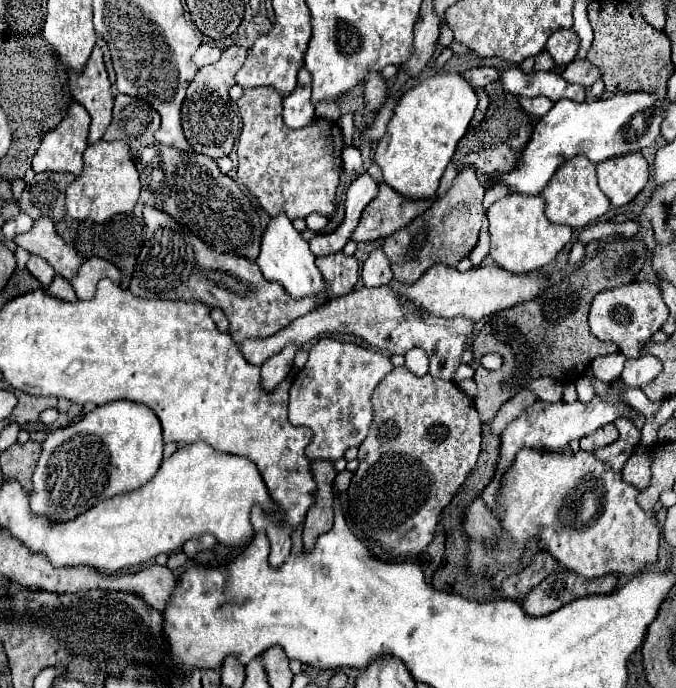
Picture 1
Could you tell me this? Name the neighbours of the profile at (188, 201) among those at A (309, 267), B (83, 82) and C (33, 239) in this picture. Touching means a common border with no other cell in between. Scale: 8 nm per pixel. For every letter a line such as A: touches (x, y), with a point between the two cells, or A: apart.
A: touches (259, 245)
B: touches (111, 118)
C: apart

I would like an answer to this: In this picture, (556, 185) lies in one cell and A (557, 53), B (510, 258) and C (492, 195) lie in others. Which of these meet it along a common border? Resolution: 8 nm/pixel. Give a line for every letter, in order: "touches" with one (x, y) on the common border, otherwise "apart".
A: apart
B: touches (548, 217)
C: apart

